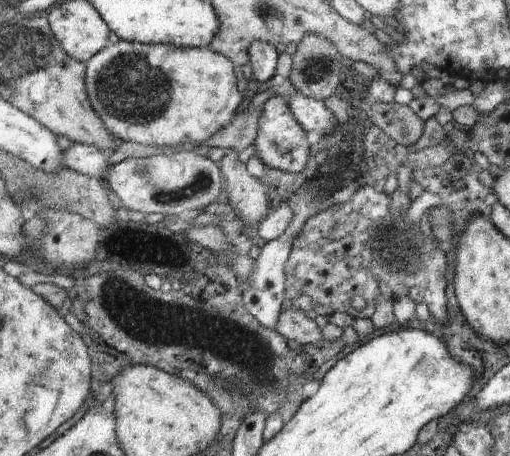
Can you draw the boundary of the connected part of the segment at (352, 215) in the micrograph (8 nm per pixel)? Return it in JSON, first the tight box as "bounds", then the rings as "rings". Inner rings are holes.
{"bounds":[287,185,448,325],"rings":[[[373,185],[359,187],[353,198],[345,203],[333,205],[331,209],[324,209],[313,215],[299,229],[297,237],[293,239],[293,246],[287,263],[288,303],[300,295],[307,295],[316,315],[331,316],[335,312],[345,312],[356,320],[372,318],[375,312],[375,303],[381,293],[383,299],[396,300],[399,295],[411,297],[415,304],[428,305],[433,319],[439,325],[447,323],[447,259],[448,255],[437,249],[434,237],[423,237],[419,229],[409,227],[409,221],[397,221],[391,217],[391,197],[385,191],[377,191]],[[353,297],[361,297],[365,301],[363,309],[353,309]]]}

